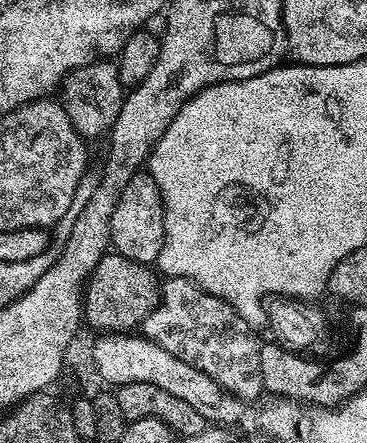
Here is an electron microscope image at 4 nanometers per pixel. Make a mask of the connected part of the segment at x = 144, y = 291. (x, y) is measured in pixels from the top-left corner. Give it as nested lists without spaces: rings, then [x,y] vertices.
[[[108,252],[85,284],[81,310],[85,315],[86,325],[88,322],[93,329],[99,330],[95,332],[131,332],[134,331],[134,326],[135,329],[142,327],[145,316],[149,316],[149,312],[159,306],[161,295],[160,275],[151,269],[146,262]]]

